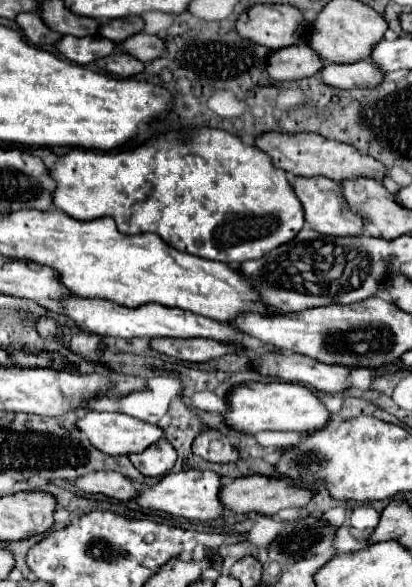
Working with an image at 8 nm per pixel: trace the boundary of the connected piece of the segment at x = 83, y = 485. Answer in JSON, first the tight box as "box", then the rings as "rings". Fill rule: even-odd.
{"box":[73,472,137,500],"rings":[[[91,472],[73,480],[75,488],[87,494],[103,494],[117,500],[131,500],[137,494],[133,482],[119,472]]]}

